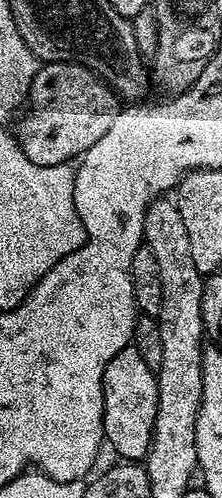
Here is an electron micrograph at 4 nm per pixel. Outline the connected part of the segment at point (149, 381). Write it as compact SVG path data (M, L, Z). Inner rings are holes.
M134 344L125 345L104 367L104 423L102 432L107 446L119 453L126 463L138 463L150 451L154 438L156 407L158 406L158 379L155 370L144 363L144 355Z

